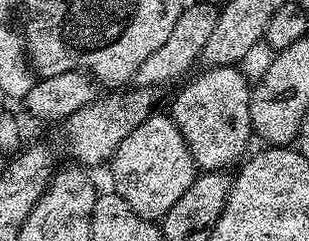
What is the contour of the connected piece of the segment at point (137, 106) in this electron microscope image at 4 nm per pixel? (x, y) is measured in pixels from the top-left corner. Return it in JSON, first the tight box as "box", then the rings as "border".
{"box":[63,88,154,168],"border":[[[141,88],[138,94],[117,94],[121,92],[109,92],[111,94],[98,96],[94,102],[79,108],[79,112],[71,112],[71,116],[63,119],[65,126],[65,150],[70,154],[74,163],[85,168],[94,168],[100,162],[108,163],[113,153],[123,144],[123,140],[143,120],[147,120],[154,113],[153,98],[148,89]]]}

